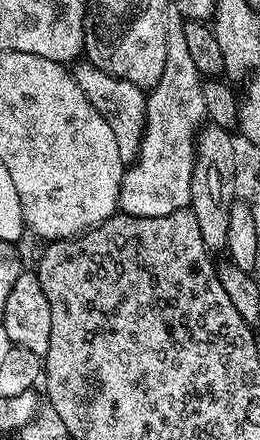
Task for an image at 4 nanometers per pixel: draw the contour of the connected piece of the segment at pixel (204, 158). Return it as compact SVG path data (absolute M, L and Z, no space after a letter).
M205 125L196 135L195 158L193 160L193 179L190 180L189 207L194 212L194 220L198 220L198 229L202 231L202 244L206 244L209 252L227 251L230 236L230 208L236 194L236 146L232 143L233 135L221 126Z

